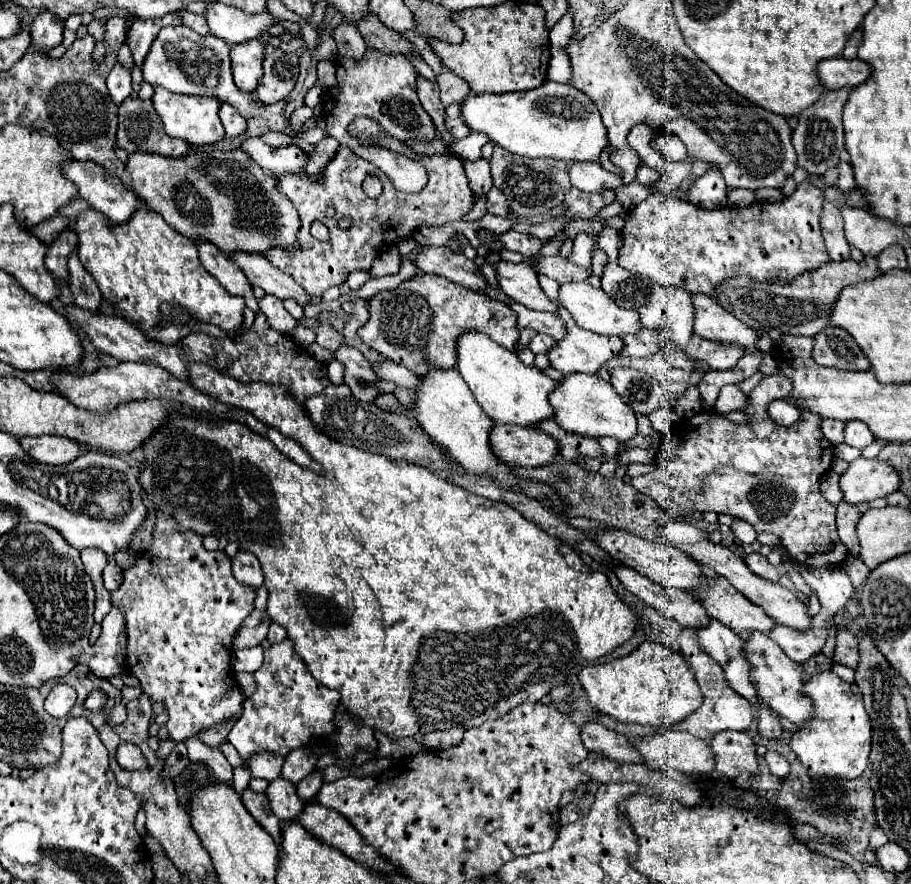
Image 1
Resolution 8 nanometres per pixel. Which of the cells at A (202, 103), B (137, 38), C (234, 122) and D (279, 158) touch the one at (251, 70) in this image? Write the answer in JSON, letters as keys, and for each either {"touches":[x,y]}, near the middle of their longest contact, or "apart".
{"A":"apart","B":"apart","C":"apart","D":"apart"}

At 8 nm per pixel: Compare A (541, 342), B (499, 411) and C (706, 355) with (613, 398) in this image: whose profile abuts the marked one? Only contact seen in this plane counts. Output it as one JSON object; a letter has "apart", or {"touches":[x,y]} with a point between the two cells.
{"A":"apart","B":{"touches":[550,402]},"C":"apart"}

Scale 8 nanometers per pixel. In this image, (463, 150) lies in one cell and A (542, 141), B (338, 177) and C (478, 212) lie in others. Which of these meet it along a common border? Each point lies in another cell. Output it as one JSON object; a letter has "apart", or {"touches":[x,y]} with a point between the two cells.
{"A":{"touches":[483,132]},"B":{"touches":[457,154]},"C":"apart"}

